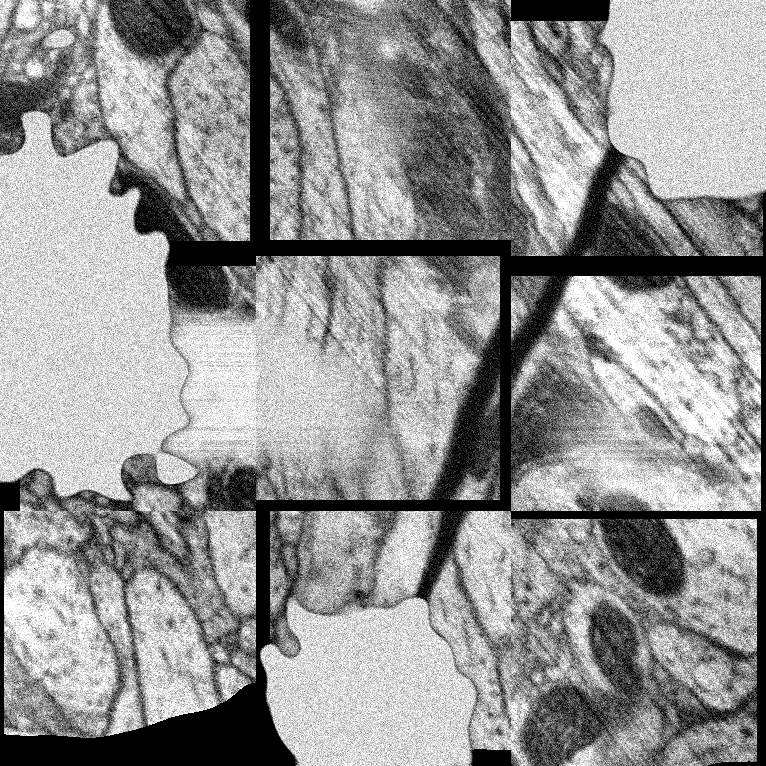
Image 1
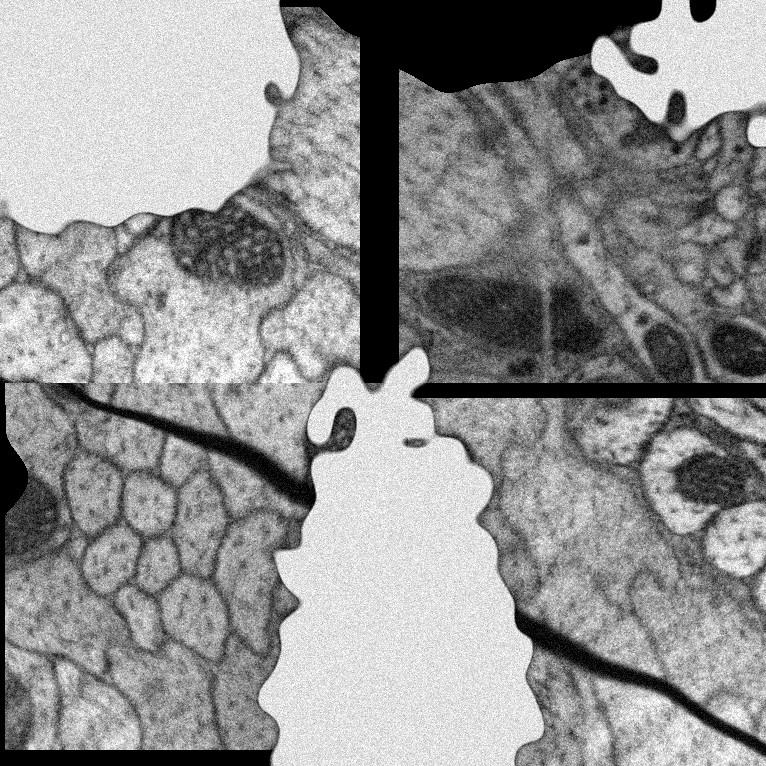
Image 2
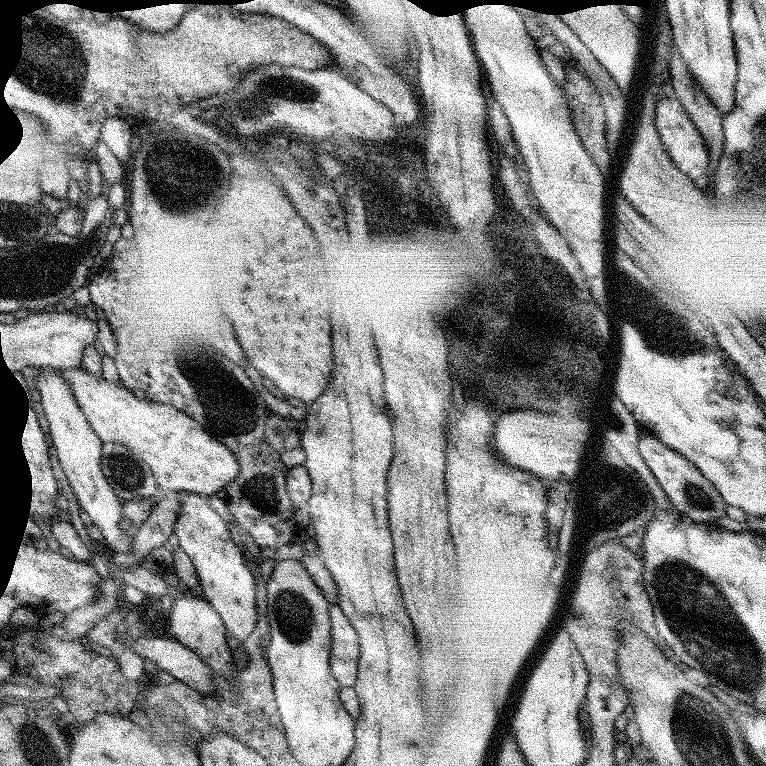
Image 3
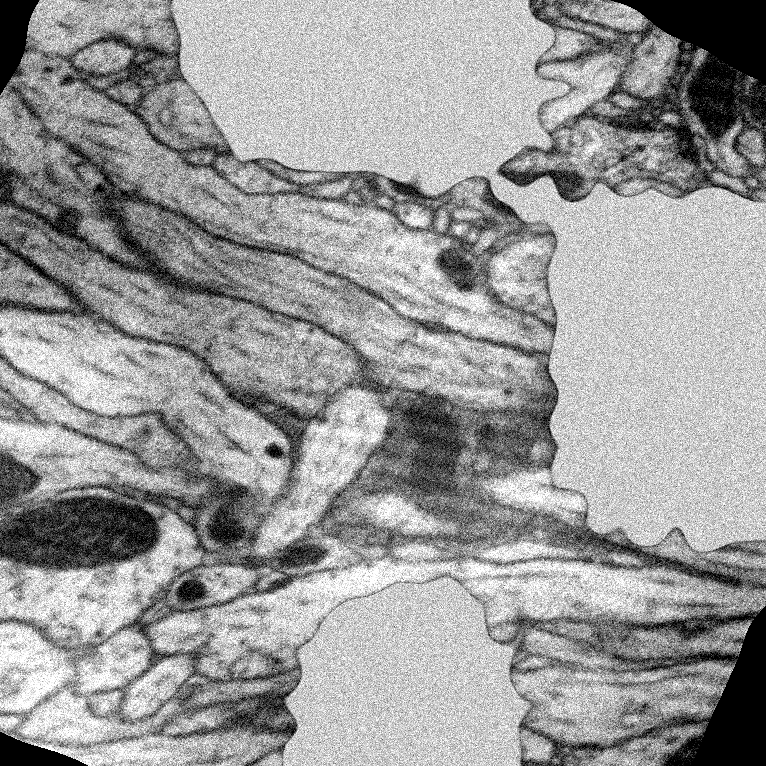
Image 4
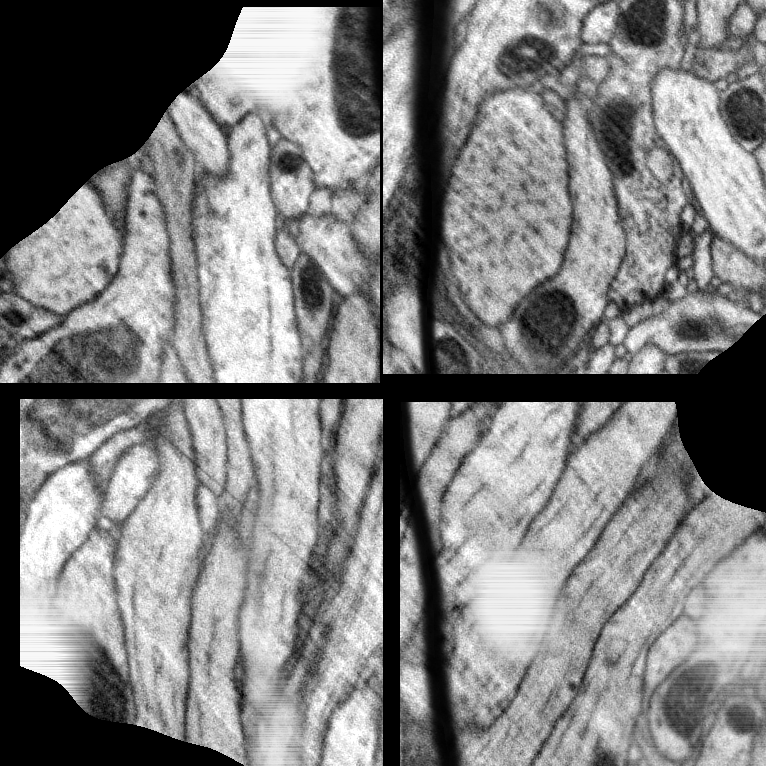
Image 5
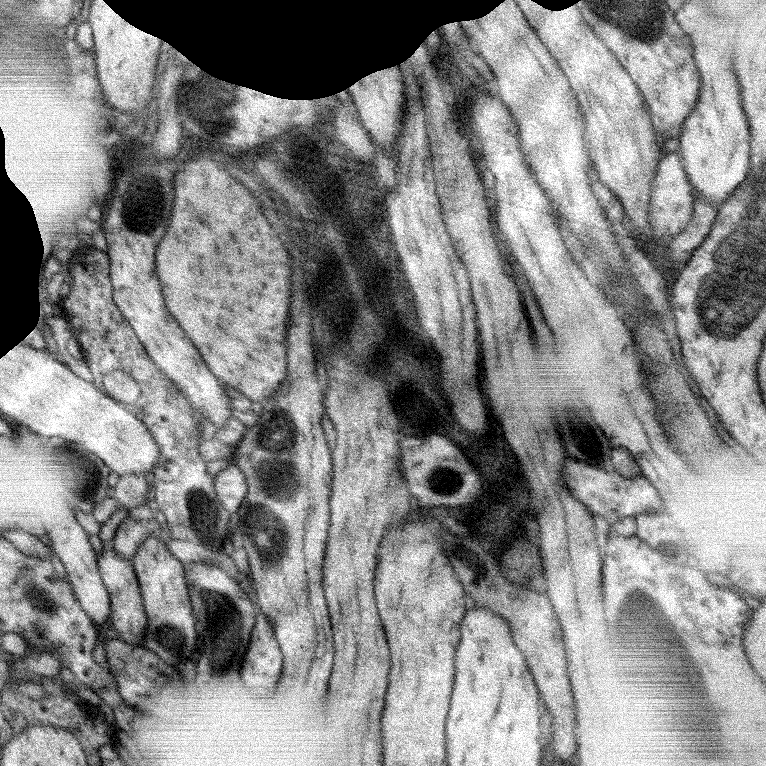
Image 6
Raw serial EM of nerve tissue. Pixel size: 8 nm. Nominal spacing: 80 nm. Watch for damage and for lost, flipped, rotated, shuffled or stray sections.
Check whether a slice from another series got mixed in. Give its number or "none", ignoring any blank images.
2

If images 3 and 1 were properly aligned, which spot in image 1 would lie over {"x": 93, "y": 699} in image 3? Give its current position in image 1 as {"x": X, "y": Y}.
{"x": 30, "y": 537}

